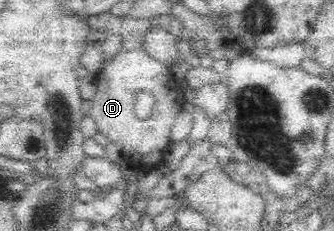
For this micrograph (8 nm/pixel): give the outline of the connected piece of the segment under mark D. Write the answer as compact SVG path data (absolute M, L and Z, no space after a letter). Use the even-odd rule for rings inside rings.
M141 44L132 51L120 49L112 59L102 59L99 70L91 80L96 93L91 99L89 116L95 121L99 133L112 137L112 141L128 141L130 149L126 157L134 167L142 167L138 170L147 172L165 161L165 153L172 143L172 125L183 107L188 105L189 97L181 90L180 78L176 68L149 56ZM142 88L150 90L155 101L151 116L145 120L138 119L133 106L133 97Z

